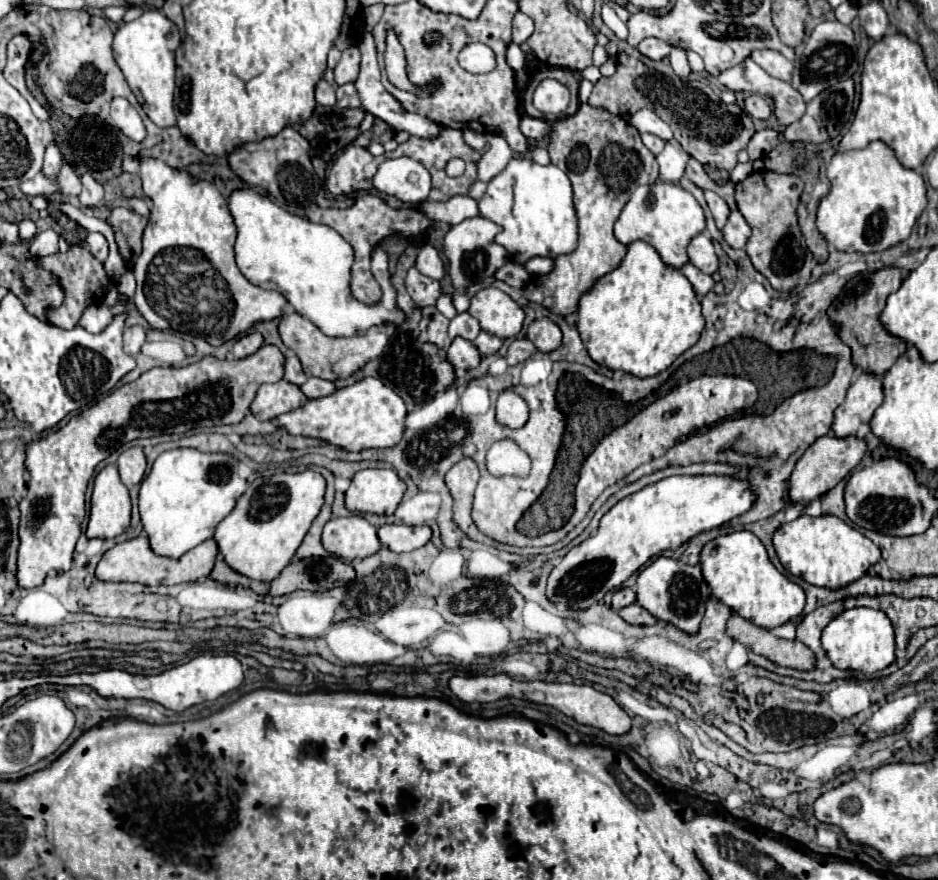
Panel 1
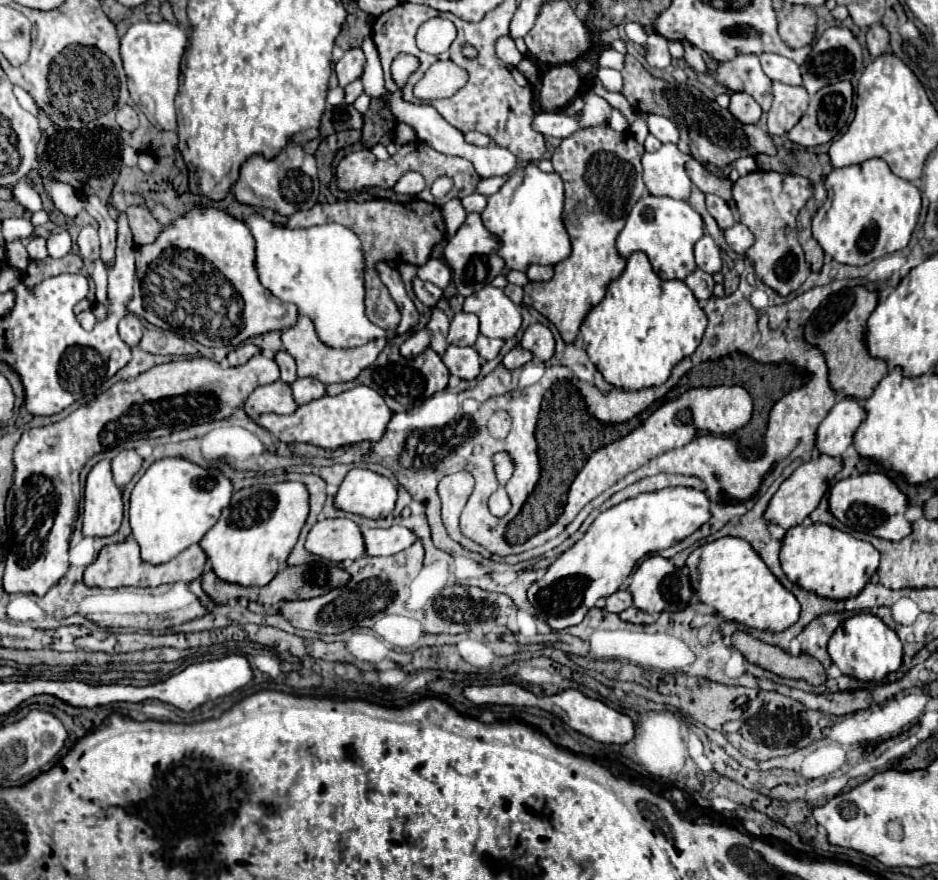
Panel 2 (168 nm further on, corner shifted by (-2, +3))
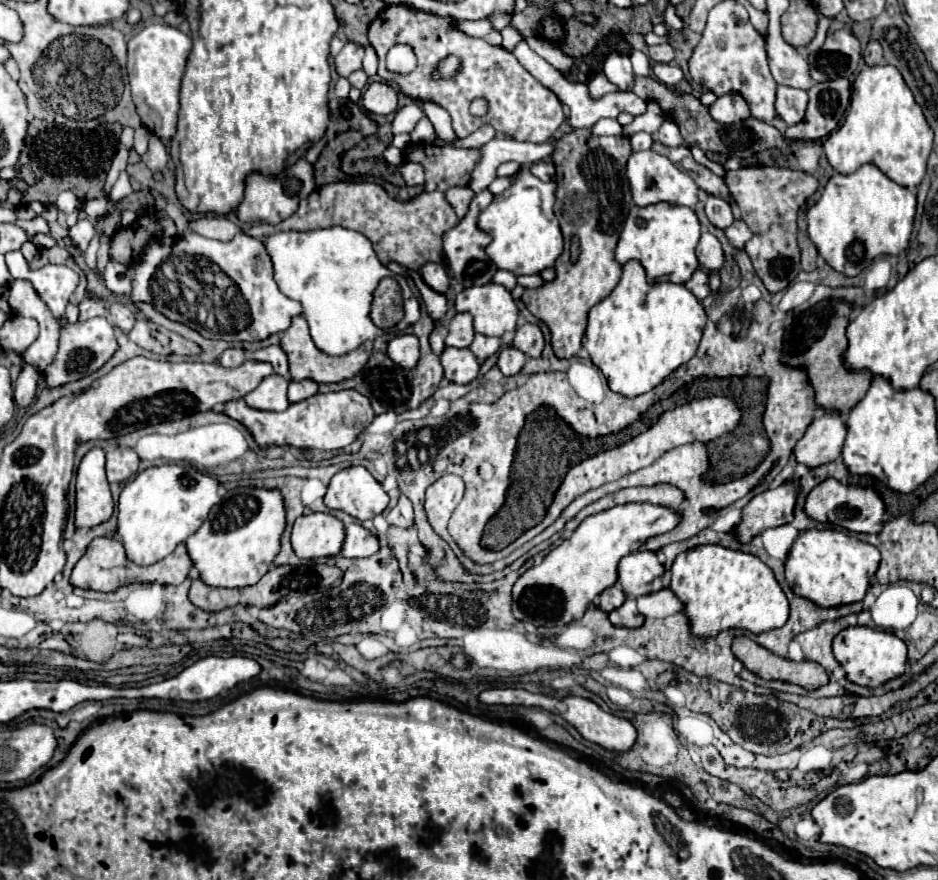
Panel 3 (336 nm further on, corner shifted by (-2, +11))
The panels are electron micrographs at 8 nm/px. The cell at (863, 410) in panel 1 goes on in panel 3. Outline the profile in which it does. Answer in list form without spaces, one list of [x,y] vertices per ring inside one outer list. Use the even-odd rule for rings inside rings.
[[[824,411],[822,417],[814,417],[804,437],[794,447],[796,463],[816,469],[824,463],[840,457],[846,437],[846,423],[836,411]]]

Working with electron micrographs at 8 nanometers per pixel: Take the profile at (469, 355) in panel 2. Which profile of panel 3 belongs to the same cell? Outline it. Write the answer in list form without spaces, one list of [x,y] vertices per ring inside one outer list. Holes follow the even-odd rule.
[[[446,347],[440,355],[440,363],[444,367],[444,377],[456,385],[466,385],[478,377],[478,361],[470,349]]]

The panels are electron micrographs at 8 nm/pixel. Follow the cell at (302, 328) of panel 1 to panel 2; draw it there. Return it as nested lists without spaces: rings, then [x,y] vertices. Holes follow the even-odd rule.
[[[300,315],[296,325],[288,327],[282,331],[282,343],[286,351],[296,359],[298,365],[298,377],[314,377],[320,379],[324,385],[330,383],[342,383],[342,381],[352,381],[364,371],[368,365],[376,361],[380,351],[386,347],[386,339],[372,339],[362,347],[350,347],[350,349],[334,349],[318,339],[318,333],[314,329],[314,323],[310,317]]]

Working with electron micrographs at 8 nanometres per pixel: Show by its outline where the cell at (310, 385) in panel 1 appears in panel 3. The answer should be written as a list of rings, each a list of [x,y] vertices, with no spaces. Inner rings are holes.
[[[304,379],[304,381],[292,381],[288,387],[288,401],[290,403],[298,403],[302,399],[308,399],[312,395],[318,393],[318,383]]]

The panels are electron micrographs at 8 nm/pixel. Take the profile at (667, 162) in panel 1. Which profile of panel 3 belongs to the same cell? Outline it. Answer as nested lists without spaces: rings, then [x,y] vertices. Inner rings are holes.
[[[638,151],[632,153],[626,165],[626,177],[632,193],[632,201],[638,207],[644,205],[654,205],[654,203],[670,203],[670,205],[684,205],[684,207],[694,207],[698,203],[698,187],[692,181],[692,177],[684,171],[680,171],[670,159],[664,155],[658,155],[654,151]]]

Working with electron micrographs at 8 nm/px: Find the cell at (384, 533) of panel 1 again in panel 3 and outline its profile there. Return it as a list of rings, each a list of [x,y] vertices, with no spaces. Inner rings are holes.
[[[352,523],[346,527],[346,537],[344,537],[344,549],[340,551],[342,557],[350,559],[360,559],[360,557],[370,557],[380,549],[378,537],[370,535],[360,523]]]

